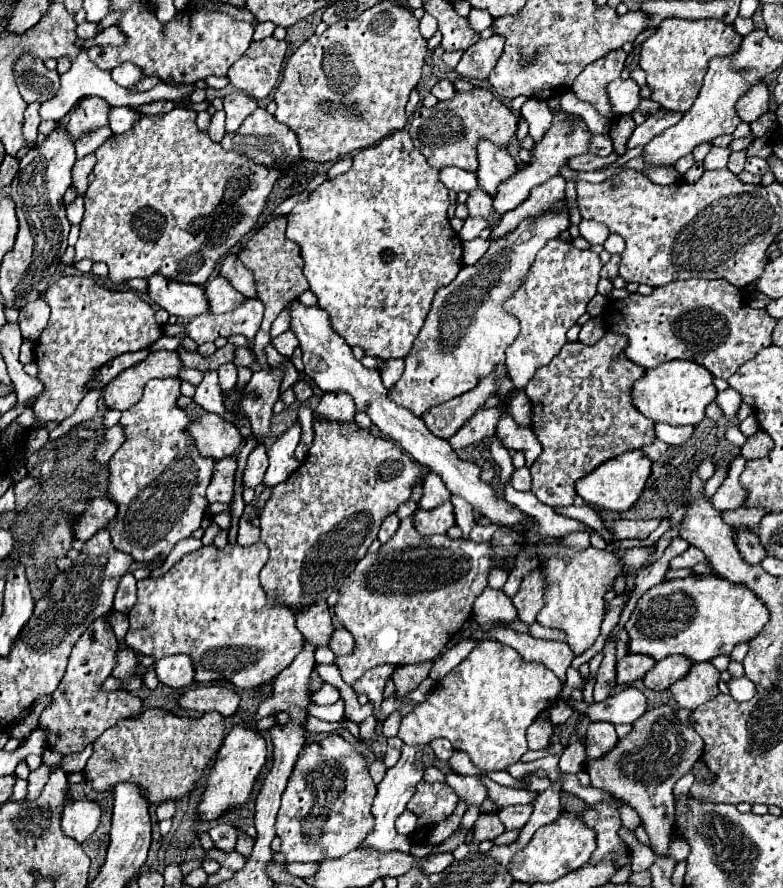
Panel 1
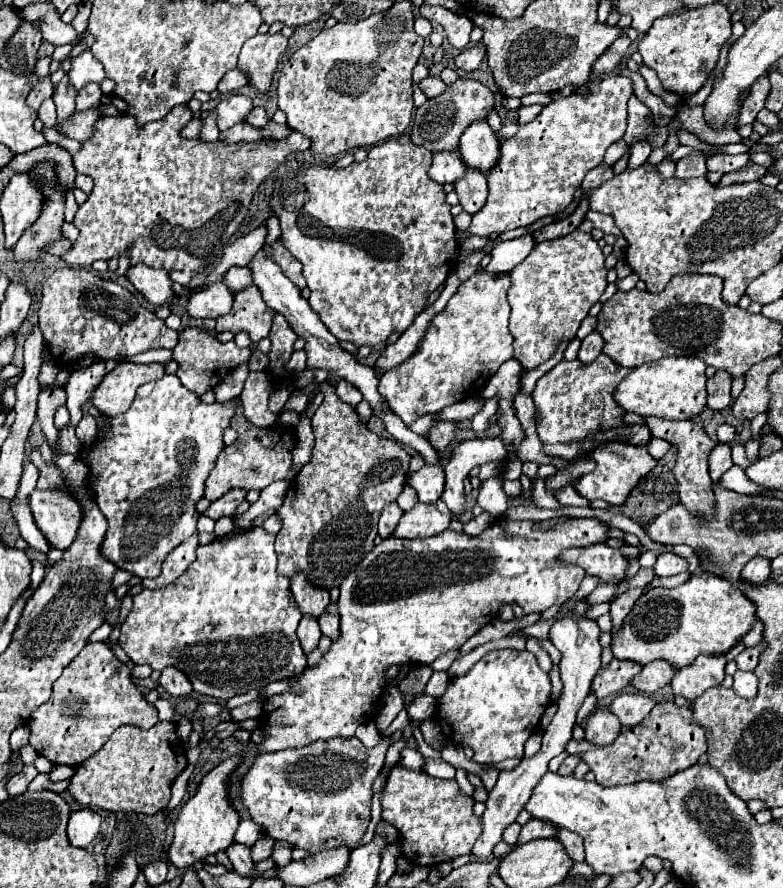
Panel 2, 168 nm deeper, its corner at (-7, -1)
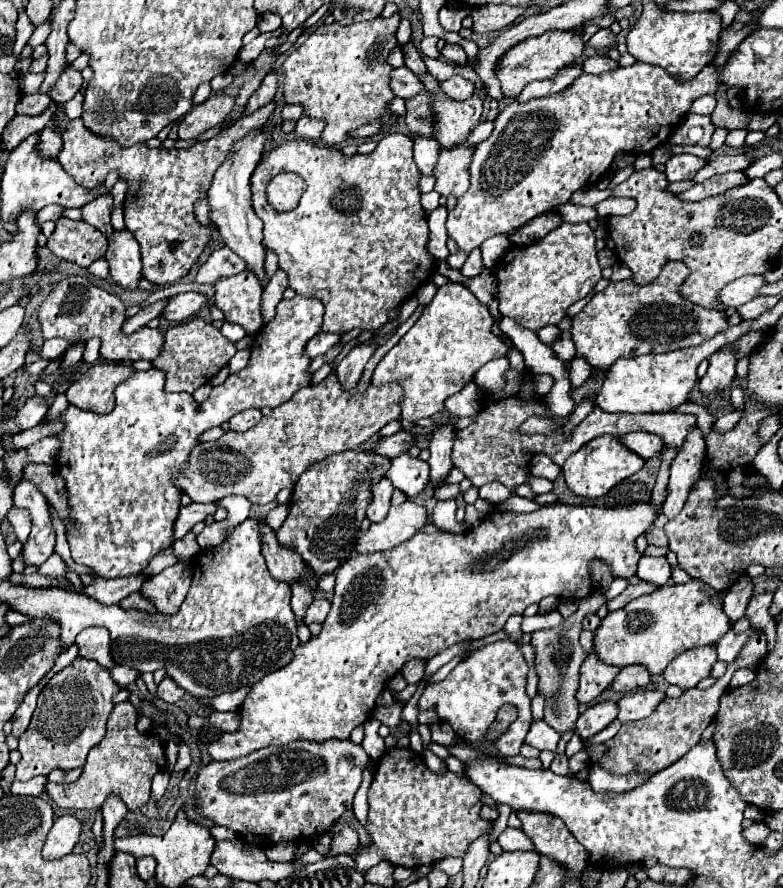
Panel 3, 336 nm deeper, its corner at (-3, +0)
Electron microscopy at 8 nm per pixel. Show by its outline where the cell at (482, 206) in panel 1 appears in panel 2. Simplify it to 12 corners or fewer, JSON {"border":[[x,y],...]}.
{"border":[[467,168],[453,182],[459,204],[475,214],[485,204],[487,178]]}

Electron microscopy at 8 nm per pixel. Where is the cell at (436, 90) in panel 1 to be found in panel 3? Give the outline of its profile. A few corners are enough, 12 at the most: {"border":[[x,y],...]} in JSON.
{"border":[[395,69],[391,83],[397,97],[415,97],[425,91],[417,73]]}

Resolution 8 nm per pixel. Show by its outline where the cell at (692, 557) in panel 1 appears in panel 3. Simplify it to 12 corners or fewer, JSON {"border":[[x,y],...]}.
{"border":[[667,557],[639,561],[637,575],[653,585],[667,585],[671,565]]}

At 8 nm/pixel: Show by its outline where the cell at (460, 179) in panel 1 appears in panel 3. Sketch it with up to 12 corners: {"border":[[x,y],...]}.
{"border":[[415,137],[415,163],[433,175],[441,145],[437,139]]}

